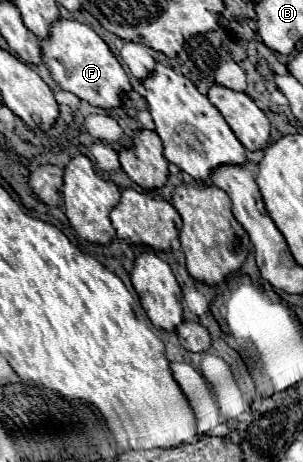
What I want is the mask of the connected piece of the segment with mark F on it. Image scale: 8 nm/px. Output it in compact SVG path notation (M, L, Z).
M56 20L48 30L48 36L40 40L40 48L44 64L62 90L76 94L80 100L92 106L120 106L120 94L130 88L128 76L106 46L106 42L92 28L76 20Z

